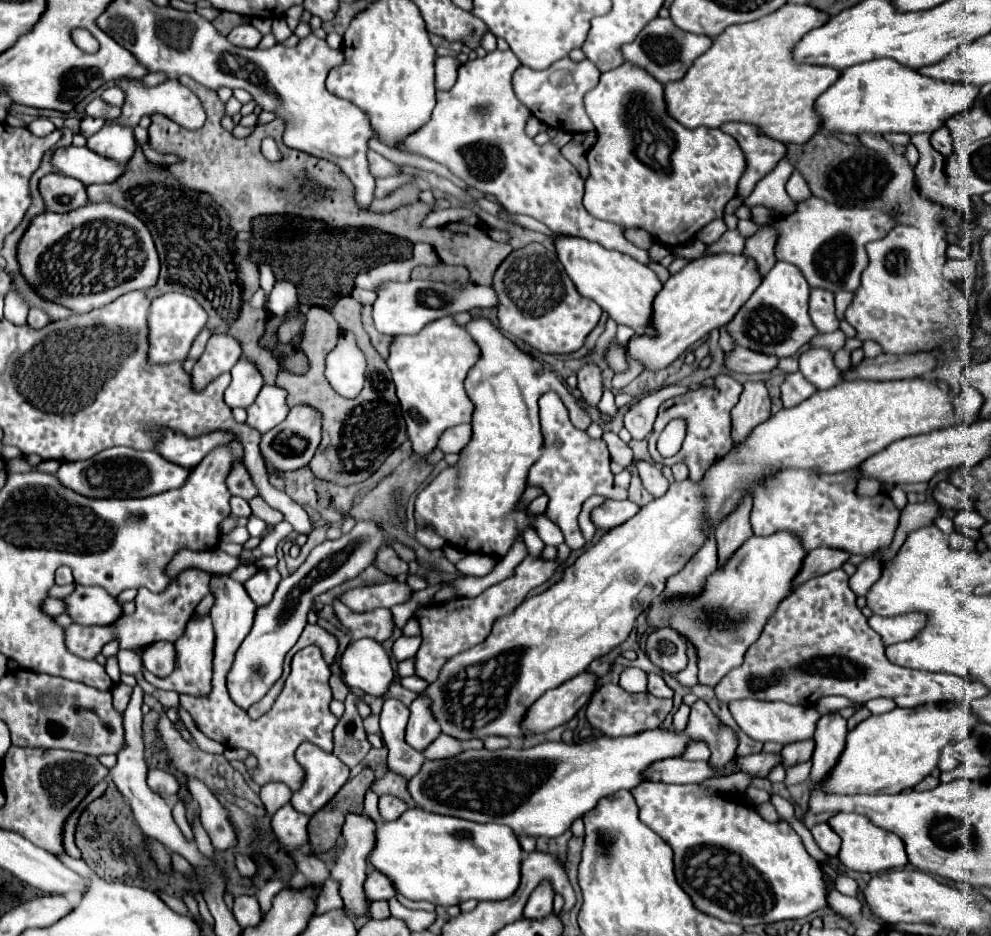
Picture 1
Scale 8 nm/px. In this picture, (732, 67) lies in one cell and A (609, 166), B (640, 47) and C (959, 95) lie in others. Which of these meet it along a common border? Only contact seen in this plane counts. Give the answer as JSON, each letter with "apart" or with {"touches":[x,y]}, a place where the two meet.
{"A":{"touches":[679,121]},"B":{"touches":[691,65]},"C":{"touches":[818,97]}}

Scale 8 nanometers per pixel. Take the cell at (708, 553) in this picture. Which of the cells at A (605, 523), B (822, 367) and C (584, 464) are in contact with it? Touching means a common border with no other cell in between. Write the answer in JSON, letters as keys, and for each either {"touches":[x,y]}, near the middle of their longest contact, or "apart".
{"A":"apart","B":"apart","C":"apart"}

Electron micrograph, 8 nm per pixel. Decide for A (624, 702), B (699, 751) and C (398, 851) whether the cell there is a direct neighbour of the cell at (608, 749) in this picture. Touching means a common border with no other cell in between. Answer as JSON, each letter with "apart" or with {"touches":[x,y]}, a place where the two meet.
{"A":{"touches":[630,735]},"B":{"touches":[696,742]},"C":{"touches":[469,819]}}

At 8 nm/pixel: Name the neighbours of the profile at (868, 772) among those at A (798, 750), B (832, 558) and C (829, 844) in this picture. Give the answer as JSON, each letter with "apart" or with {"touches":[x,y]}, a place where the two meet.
{"A":"apart","B":"apart","C":"apart"}

